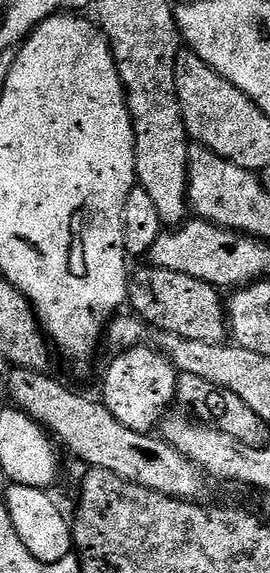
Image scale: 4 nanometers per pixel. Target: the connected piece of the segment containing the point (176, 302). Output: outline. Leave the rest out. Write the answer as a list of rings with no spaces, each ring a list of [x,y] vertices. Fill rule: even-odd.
[[[143,267],[131,273],[126,304],[145,325],[152,327],[153,324],[160,332],[178,334],[178,338],[190,338],[198,342],[219,344],[225,339],[226,308],[215,286],[198,278],[190,278],[190,274]]]

